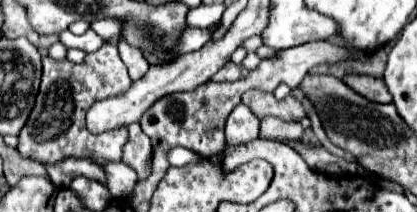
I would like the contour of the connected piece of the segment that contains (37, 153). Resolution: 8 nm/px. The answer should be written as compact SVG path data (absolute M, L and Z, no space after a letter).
M105 43L99 51L89 53L83 63L71 63L67 59L53 61L51 57L43 57L41 87L29 121L19 133L17 151L23 159L31 159L41 165L55 165L67 157L87 157L97 165L121 161L121 153L129 135L127 127L117 127L107 133L93 135L85 127L85 113L93 103L125 93L131 83L133 81L129 79L127 67L113 43Z

